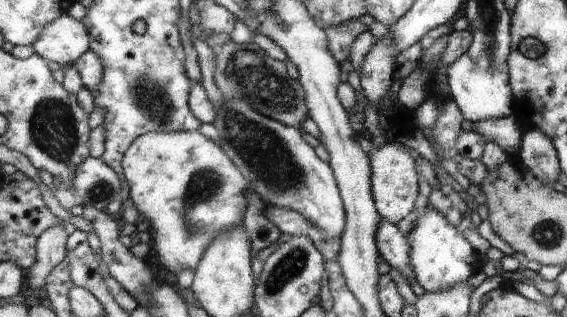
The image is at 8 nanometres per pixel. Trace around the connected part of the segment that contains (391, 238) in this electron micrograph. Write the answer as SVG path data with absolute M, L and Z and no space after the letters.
M382 220L377 232L377 248L380 250L382 261L402 273L409 283L415 278L408 238L400 232L397 225Z

